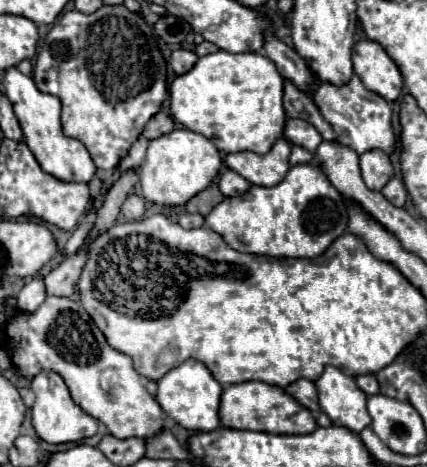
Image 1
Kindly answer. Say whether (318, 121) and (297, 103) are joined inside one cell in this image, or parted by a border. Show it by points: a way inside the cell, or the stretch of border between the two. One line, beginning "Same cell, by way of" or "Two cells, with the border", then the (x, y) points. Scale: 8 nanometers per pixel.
Same cell, by way of (311, 108)

